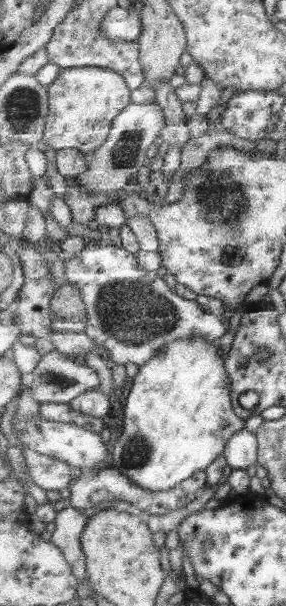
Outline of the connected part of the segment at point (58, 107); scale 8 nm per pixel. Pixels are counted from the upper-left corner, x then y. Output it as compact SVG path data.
M101 67L63 68L59 78L48 88L50 111L43 141L54 150L78 149L91 156L107 143L113 129L113 120L125 110L131 102L131 89L123 75L117 71Z

